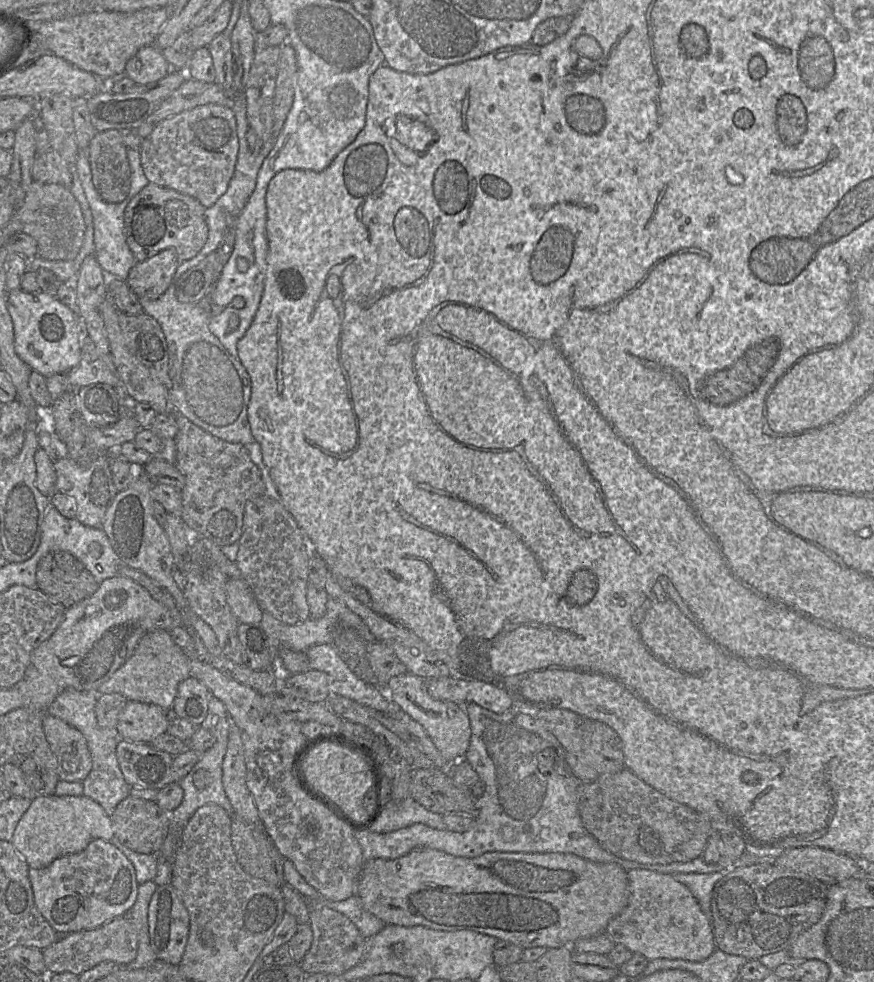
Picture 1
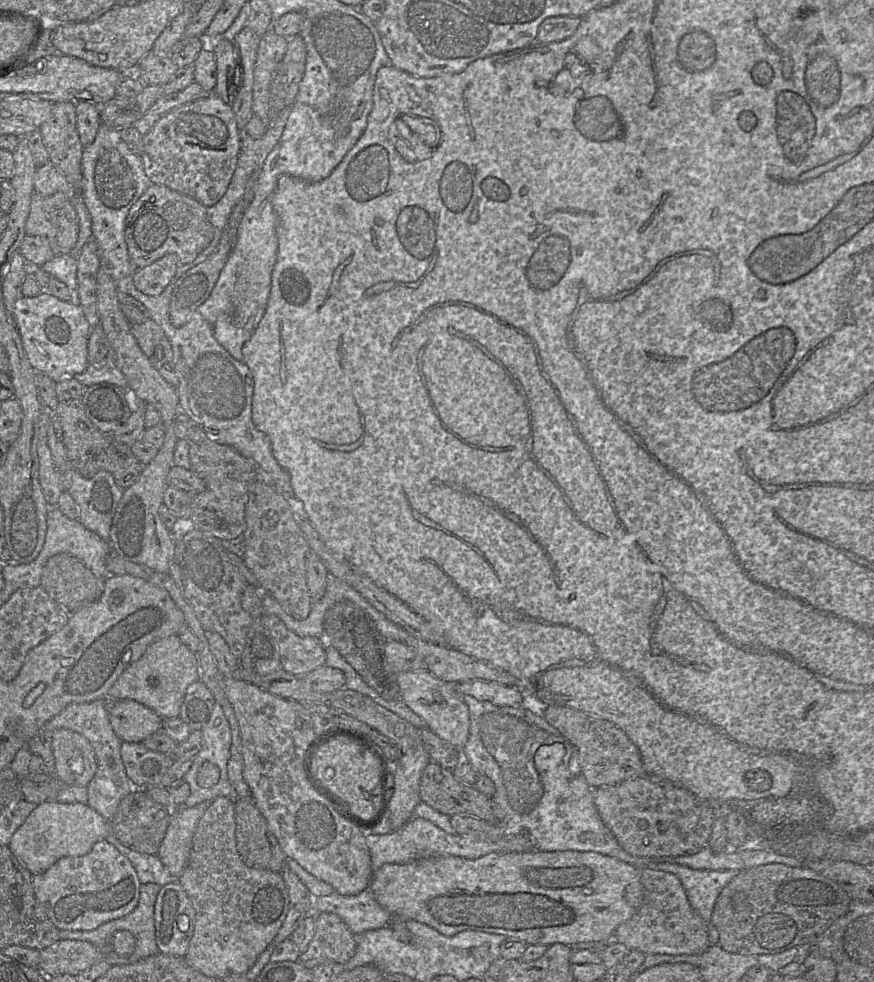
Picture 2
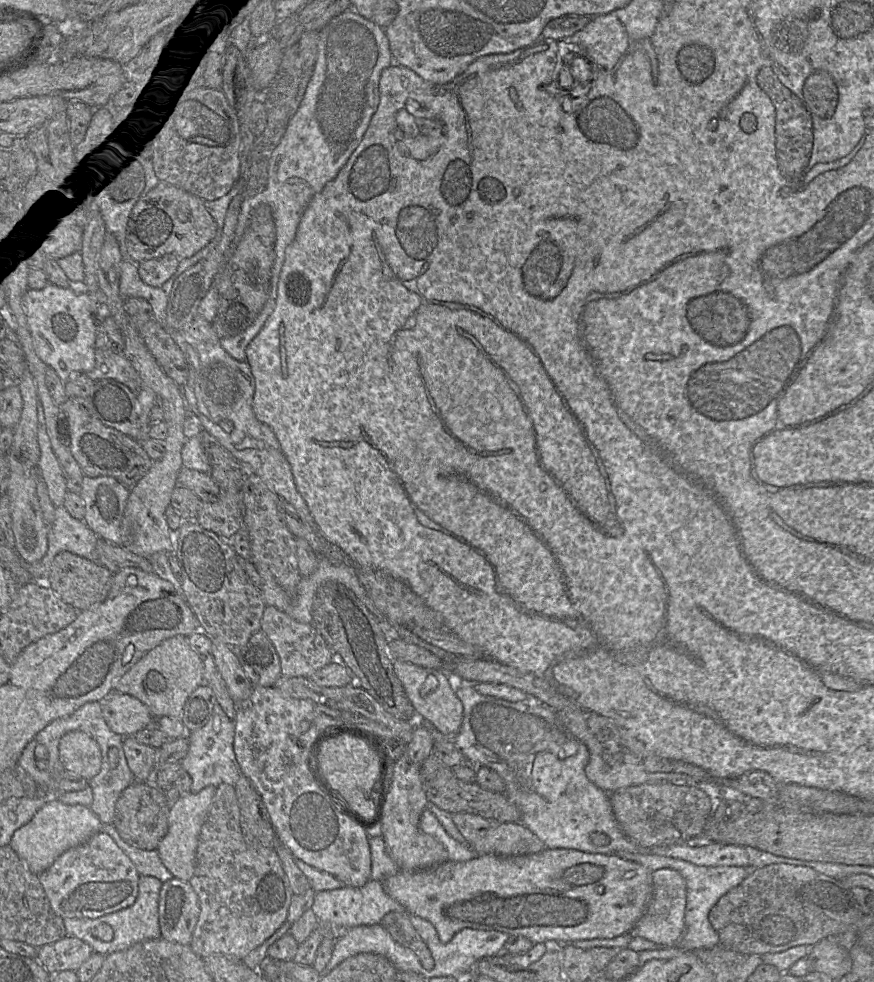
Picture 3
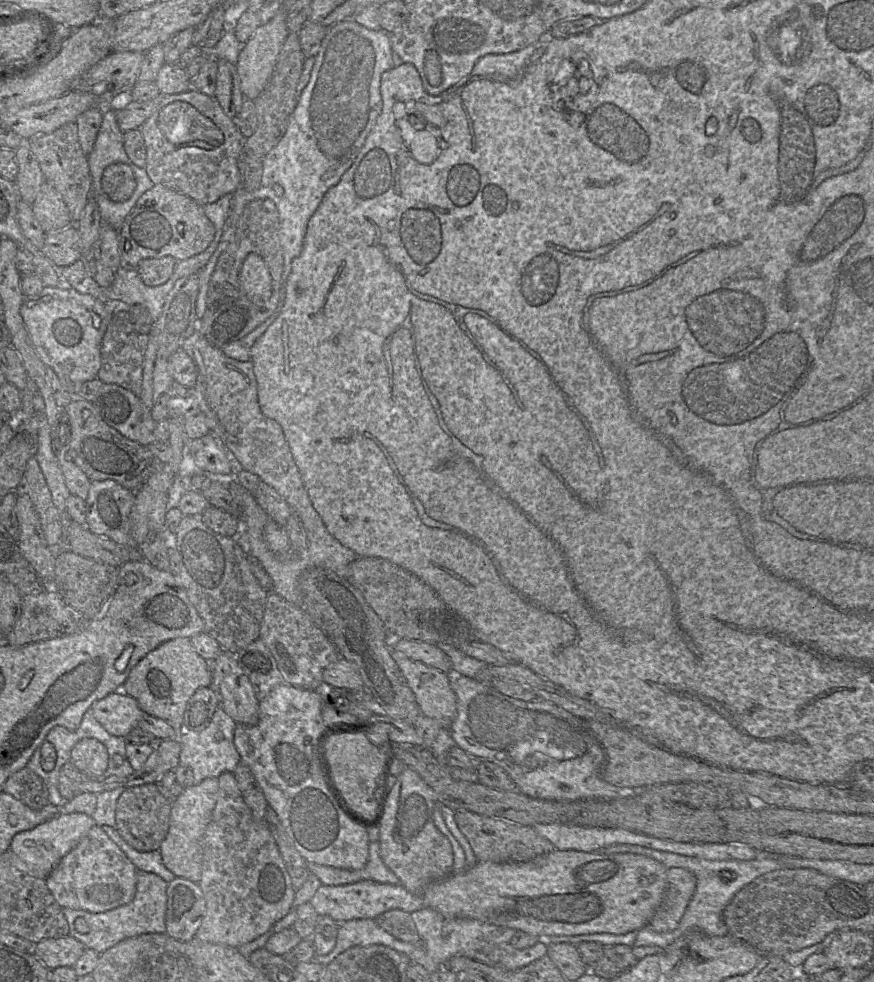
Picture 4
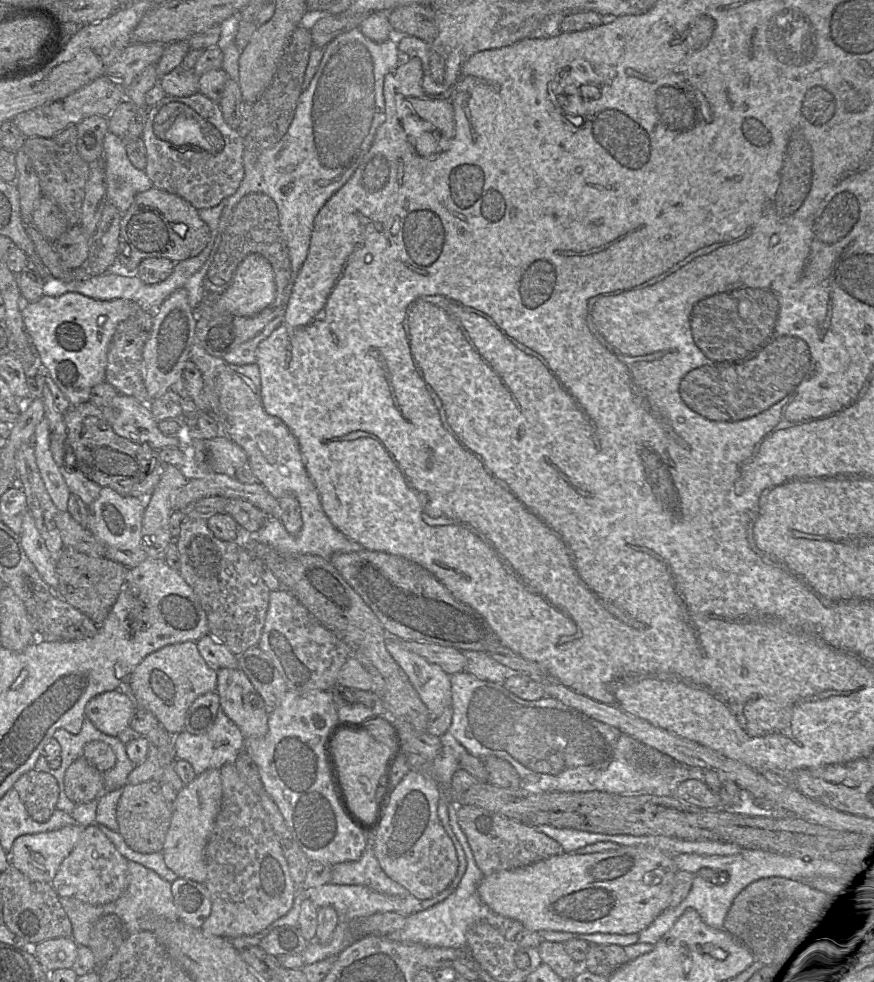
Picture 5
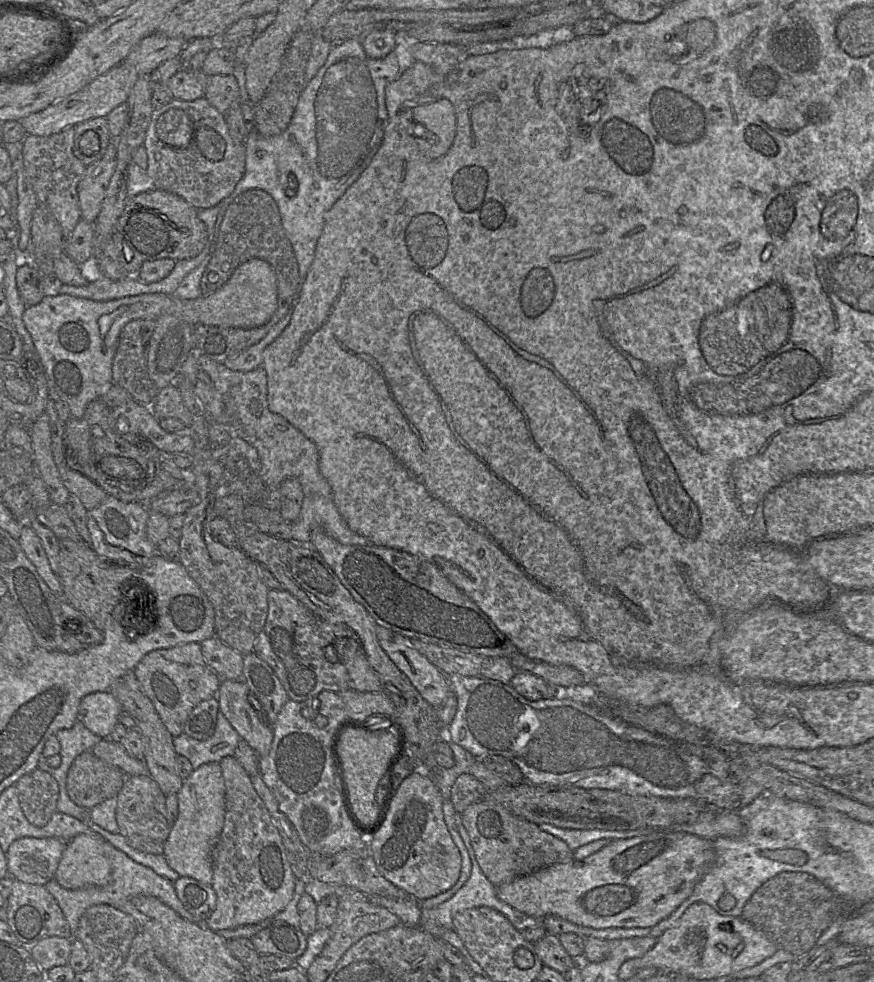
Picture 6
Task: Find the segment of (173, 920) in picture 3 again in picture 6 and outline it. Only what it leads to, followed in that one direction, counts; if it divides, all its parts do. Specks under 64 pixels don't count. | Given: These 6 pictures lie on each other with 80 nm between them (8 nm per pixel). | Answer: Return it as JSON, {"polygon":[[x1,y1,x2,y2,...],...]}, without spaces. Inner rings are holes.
{"polygon":[[180,876,174,883,177,897,195,918,207,920,216,906,217,896,211,885]]}

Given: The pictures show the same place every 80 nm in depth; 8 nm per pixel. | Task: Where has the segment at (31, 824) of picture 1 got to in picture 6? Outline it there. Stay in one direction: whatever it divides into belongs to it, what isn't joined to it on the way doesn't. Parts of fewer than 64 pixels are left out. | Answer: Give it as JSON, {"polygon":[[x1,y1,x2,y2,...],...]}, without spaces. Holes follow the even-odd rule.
{"polygon":[[54,837,15,840,6,853,9,875,24,883,45,886,55,877,66,845]]}

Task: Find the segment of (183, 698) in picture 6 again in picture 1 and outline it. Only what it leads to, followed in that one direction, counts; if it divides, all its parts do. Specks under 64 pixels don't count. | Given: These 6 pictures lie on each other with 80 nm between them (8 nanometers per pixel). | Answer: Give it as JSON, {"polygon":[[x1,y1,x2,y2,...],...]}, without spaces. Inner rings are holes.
{"polygon":[[154,630,139,640,132,656,97,689,98,695,119,693,127,700,155,704,171,712,179,683,190,677,191,654,172,640,168,631]]}

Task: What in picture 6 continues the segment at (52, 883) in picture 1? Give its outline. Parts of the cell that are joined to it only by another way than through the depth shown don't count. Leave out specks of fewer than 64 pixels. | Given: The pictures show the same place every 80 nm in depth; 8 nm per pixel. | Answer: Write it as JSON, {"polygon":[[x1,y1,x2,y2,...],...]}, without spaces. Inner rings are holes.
{"polygon":[[79,834,67,843,55,880,69,890,105,886,111,880,111,865,101,842,87,834]]}

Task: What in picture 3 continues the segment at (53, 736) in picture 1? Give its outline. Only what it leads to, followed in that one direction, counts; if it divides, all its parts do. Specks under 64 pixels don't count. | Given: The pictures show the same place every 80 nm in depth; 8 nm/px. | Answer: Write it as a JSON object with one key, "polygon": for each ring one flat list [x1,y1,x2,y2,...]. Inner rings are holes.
{"polygon":[[74,730,65,733,59,741,58,751,59,762,67,773,87,781,99,773,102,762,100,747,85,732]]}

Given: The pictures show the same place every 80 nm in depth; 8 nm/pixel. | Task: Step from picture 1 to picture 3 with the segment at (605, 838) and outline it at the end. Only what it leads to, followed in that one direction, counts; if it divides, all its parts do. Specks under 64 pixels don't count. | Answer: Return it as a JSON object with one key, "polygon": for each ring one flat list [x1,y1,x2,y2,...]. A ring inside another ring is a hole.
{"polygon":[[646,783,609,793,613,814,624,834,642,847,686,844,700,837,712,803,701,789,671,783]]}

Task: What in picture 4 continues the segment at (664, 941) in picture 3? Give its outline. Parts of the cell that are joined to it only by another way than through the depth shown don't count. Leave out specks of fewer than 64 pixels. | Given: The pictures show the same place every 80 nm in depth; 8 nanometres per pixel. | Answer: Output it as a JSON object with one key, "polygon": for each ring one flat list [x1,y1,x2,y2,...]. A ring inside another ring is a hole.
{"polygon":[[668,868,665,897,648,926,658,933,673,931,685,912,696,888,696,877,688,870]]}

